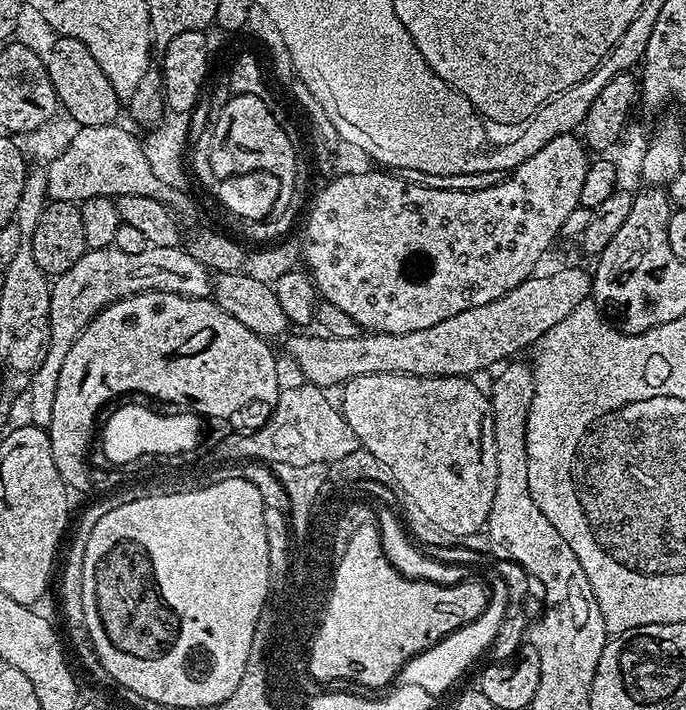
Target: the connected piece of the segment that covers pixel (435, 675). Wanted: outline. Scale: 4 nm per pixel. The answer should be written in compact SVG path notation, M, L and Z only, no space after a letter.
M497 574L490 576L489 580L486 580L486 587L489 591L488 605L484 607L482 614L478 614L478 618L474 618L474 622L441 638L433 648L426 648L419 656L409 660L400 669L404 673L404 680L416 680L416 686L422 686L422 690L441 694L440 692L446 691L480 655L484 656L489 651L491 640L498 633L499 624L502 623L508 611L505 583Z

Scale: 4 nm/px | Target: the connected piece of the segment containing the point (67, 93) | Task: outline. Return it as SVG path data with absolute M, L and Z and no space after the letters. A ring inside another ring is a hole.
M56 36L53 41L52 49L46 52L46 63L59 107L66 116L80 124L82 128L117 123L116 115L122 108L122 102L118 94L114 94L110 78L102 74L102 66L94 62L94 54L90 54L90 50L86 50L86 46L78 38Z

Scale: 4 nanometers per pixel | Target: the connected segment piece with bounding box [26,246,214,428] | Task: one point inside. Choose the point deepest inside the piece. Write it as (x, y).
(102, 276)

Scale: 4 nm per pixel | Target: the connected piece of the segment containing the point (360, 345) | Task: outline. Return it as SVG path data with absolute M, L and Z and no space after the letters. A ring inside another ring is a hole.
M560 268L557 272L540 275L529 276L514 286L514 290L502 294L502 298L486 302L486 306L467 308L462 314L454 314L454 318L446 318L446 322L438 322L438 326L426 326L426 330L410 330L410 334L365 331L354 338L289 335L283 341L284 348L300 367L304 375L301 377L325 390L370 374L472 378L477 375L475 372L491 364L500 366L519 357L516 355L523 348L531 349L562 318L566 318L570 310L591 297L592 272L589 269Z

